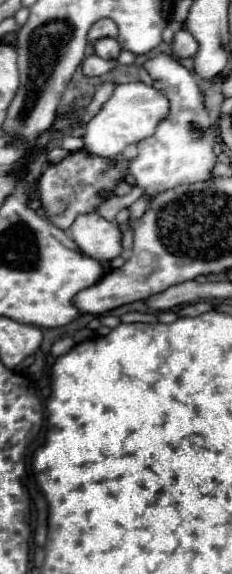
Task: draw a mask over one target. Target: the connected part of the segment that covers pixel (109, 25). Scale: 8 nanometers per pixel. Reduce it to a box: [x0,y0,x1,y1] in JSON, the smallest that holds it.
[88,19,118,43]

